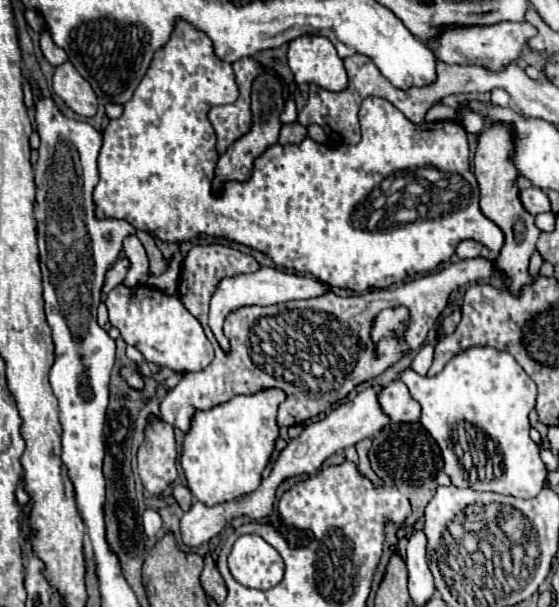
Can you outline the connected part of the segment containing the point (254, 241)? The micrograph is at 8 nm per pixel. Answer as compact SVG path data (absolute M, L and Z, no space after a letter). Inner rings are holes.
M177 23L169 43L153 57L145 79L139 83L133 99L125 105L123 115L109 121L103 129L103 147L97 161L99 183L93 191L97 217L125 219L135 229L175 243L195 241L201 233L223 235L235 243L269 255L285 269L311 273L331 287L351 289L357 293L367 289L387 289L389 285L397 281L401 283L415 273L427 273L443 263L449 263L455 247L463 239L475 239L493 255L499 253L503 233L493 221L481 215L477 179L469 169L469 143L465 129L453 121L427 123L425 129L411 123L405 115L401 115L401 111L397 111L397 107L379 97L369 97L361 103L358 114L361 141L357 145L327 149L327 145L319 145L309 137L299 145L273 145L255 159L249 181L225 183L223 193L213 197L211 181L217 165L217 151L215 131L207 113L211 107L233 103L237 97L239 89L233 69L229 63L213 55L211 39L203 31L189 27L189 23ZM405 169L429 169L423 183L419 183L425 189L419 203L409 211L405 209L405 217L395 211L387 211L387 205L375 209L373 203L381 195L381 181Z

